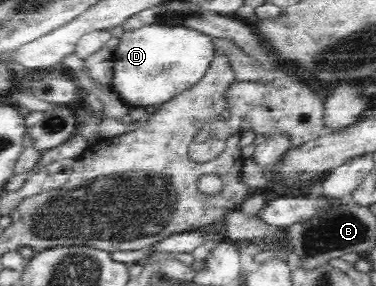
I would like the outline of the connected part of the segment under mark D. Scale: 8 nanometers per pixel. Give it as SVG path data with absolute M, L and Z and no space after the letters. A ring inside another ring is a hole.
M147 25L125 31L112 56L111 87L129 107L162 105L193 88L206 73L215 54L213 38L187 27Z

